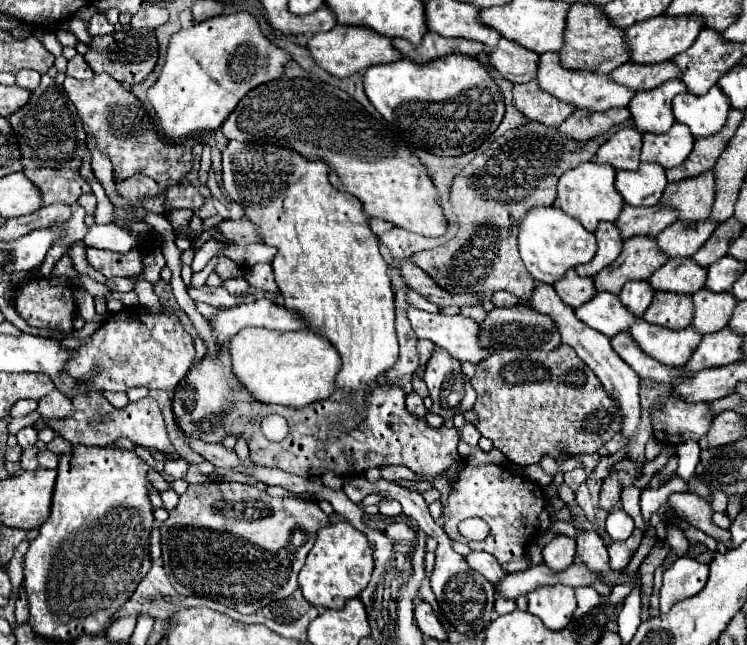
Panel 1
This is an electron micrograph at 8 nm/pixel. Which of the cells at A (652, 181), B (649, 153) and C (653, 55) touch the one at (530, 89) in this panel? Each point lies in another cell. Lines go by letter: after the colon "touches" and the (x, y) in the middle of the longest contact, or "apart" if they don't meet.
A: apart
B: apart
C: apart

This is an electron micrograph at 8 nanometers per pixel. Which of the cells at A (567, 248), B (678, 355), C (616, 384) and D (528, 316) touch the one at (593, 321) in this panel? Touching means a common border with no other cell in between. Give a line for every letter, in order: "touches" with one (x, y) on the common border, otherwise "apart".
A: apart
B: touches (631, 323)
C: touches (589, 326)
D: apart

